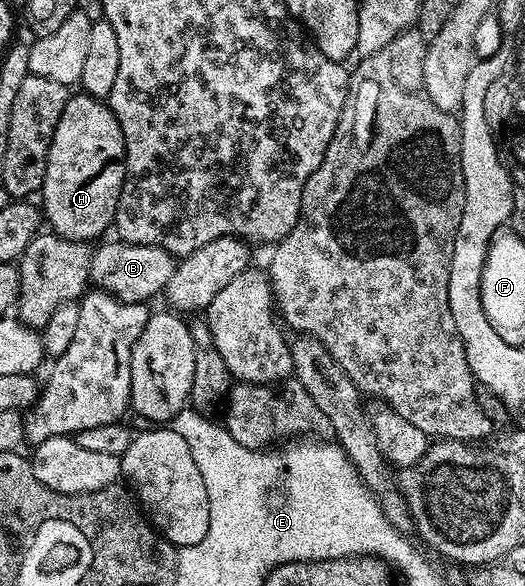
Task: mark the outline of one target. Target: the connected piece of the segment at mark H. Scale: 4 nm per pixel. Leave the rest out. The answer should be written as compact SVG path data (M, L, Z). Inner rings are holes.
M73 94L66 101L66 109L62 109L62 117L58 117L58 129L54 129L54 141L48 154L46 177L42 188L42 196L44 195L42 215L47 226L55 234L62 238L73 239L74 242L88 243L96 238L99 240L101 238L99 235L107 227L109 230L113 226L125 173L122 129L107 102L92 95Z

